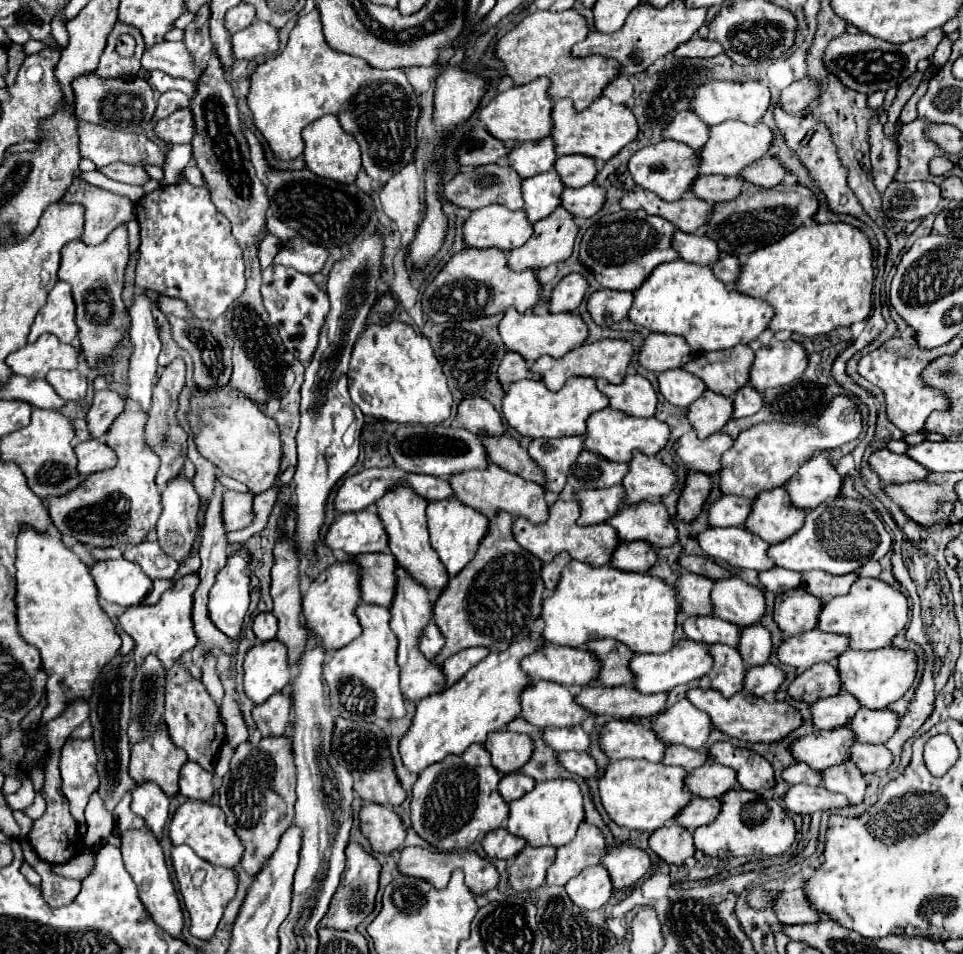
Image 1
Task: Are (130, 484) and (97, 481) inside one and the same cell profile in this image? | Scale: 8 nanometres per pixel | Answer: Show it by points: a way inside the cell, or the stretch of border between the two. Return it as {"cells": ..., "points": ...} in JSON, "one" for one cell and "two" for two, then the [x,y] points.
{"cells":"one","points":[[114,479]]}

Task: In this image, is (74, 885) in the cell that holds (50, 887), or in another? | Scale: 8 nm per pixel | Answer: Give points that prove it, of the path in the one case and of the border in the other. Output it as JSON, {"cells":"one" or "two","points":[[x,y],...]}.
{"cells":"one","points":[[48,881]]}

